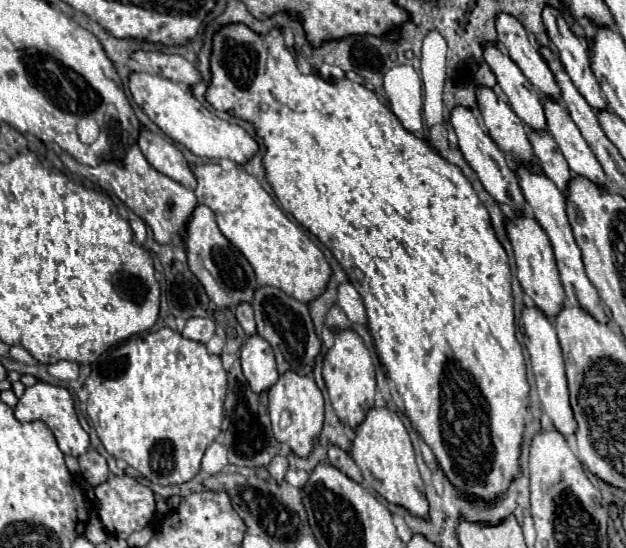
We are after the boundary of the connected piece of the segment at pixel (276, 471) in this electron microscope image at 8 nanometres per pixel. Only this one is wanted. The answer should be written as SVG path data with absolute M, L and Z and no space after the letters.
M276 455L276 457L272 459L272 463L268 465L268 473L270 473L278 483L284 479L286 471L288 471L288 459L286 459L284 455Z

